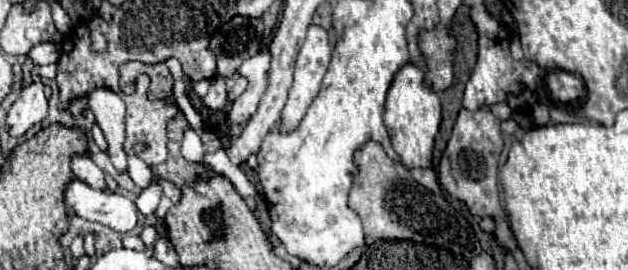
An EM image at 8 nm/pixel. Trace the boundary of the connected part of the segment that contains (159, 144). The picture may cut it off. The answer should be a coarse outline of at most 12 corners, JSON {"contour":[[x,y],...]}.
{"contour":[[150,78],[136,80],[132,96],[122,94],[130,118],[130,150],[144,142],[148,166],[166,160],[166,126],[178,108],[150,102]]}

